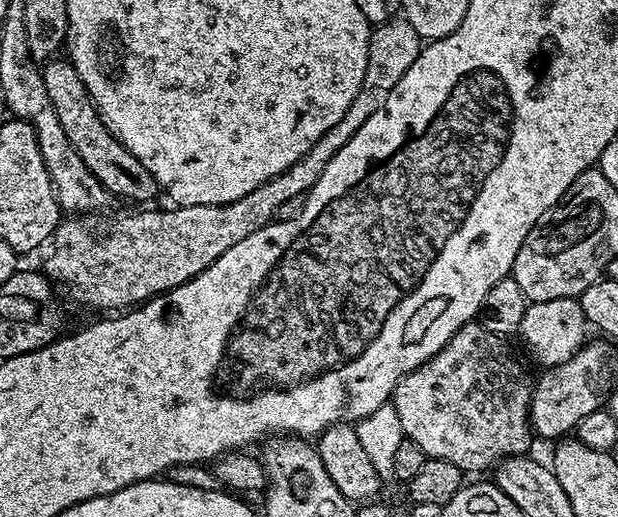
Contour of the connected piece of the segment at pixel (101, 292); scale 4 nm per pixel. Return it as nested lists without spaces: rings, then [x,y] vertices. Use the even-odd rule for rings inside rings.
[[[396,18],[387,20],[378,25],[372,31],[371,41],[369,42],[369,62],[365,66],[365,78],[361,82],[361,90],[357,90],[357,98],[349,105],[349,110],[345,110],[341,122],[337,126],[329,126],[317,142],[303,155],[289,170],[277,174],[269,182],[257,186],[245,198],[237,198],[237,202],[228,204],[214,204],[213,206],[171,206],[168,212],[123,212],[120,216],[111,216],[106,220],[103,214],[75,214],[70,218],[64,219],[59,227],[55,229],[53,245],[55,249],[51,252],[51,257],[47,260],[45,272],[56,285],[67,284],[67,292],[79,304],[88,304],[91,308],[115,308],[111,310],[127,310],[132,306],[138,306],[145,300],[153,296],[161,296],[171,288],[181,286],[189,282],[197,274],[201,274],[225,250],[230,250],[241,242],[241,238],[249,238],[257,230],[261,230],[267,224],[275,220],[278,208],[285,203],[288,198],[306,196],[311,191],[311,187],[325,174],[325,166],[337,158],[337,150],[377,114],[385,106],[393,86],[405,78],[405,70],[413,66],[415,59],[419,57],[421,51],[421,41],[417,30],[406,18]]]

